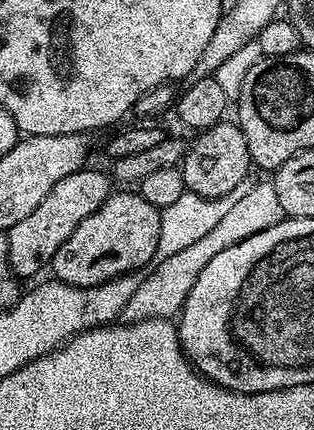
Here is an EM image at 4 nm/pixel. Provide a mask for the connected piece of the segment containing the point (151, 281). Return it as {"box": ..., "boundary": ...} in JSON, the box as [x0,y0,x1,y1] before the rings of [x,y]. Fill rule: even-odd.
{"box":[119,220,268,324],"boundary":[[[220,220],[215,228],[203,236],[201,240],[193,242],[177,254],[170,255],[167,259],[158,261],[147,272],[145,280],[141,282],[139,288],[133,292],[130,300],[125,304],[119,317],[120,321],[124,324],[135,324],[138,321],[161,320],[161,318],[171,315],[174,317],[182,309],[189,290],[192,289],[197,280],[197,275],[201,274],[206,263],[214,255],[221,254],[221,250],[227,250],[229,246],[236,245],[237,242],[244,241],[245,238],[268,228],[268,224],[223,224]]]}

